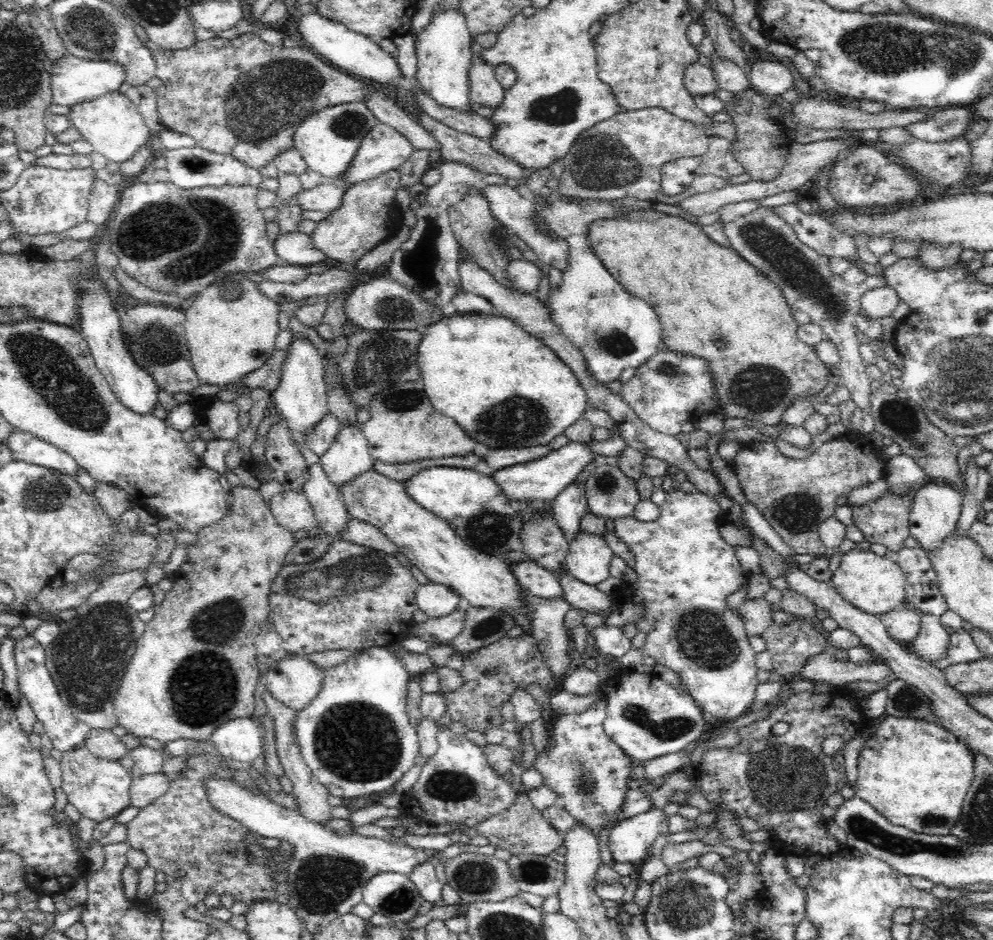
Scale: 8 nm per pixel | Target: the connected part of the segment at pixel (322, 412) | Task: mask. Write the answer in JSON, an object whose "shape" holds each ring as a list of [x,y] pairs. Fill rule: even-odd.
{"shape":[[[292,334],[292,342],[287,349],[281,380],[271,393],[271,402],[287,424],[295,448],[301,451],[309,446],[309,433],[329,413],[327,386],[324,378],[325,366],[322,366],[322,353],[306,338]]]}

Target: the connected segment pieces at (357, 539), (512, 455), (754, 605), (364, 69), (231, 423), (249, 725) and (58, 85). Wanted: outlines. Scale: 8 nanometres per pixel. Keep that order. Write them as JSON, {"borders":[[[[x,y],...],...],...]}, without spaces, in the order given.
{"borders":[[[[351,517],[344,534],[342,534],[342,539],[353,544],[380,550],[391,556],[395,556],[399,552],[398,547],[377,526]]],[[[549,444],[544,446],[528,446],[528,448],[490,448],[483,455],[481,469],[492,474],[502,468],[510,468],[518,464],[524,464],[531,460],[546,456],[552,448]]],[[[764,597],[747,600],[737,609],[737,614],[744,622],[747,636],[761,636],[762,632],[774,620],[774,612],[779,604],[768,603]]],[[[304,12],[298,20],[298,32],[304,36],[304,42],[308,42],[313,52],[324,56],[329,65],[336,65],[340,71],[344,71],[352,76],[364,77],[368,81],[380,84],[400,86],[402,71],[398,67],[396,56],[382,50],[376,43],[376,39],[360,34],[356,31],[348,30],[342,23],[328,20],[322,15],[314,12]]],[[[212,396],[196,402],[194,405],[197,421],[208,424],[214,433],[214,438],[224,440],[236,438],[244,430],[246,420],[238,406],[224,402]]],[[[234,718],[211,734],[213,746],[221,756],[236,762],[254,762],[262,754],[260,727],[251,718]]],[[[66,53],[56,59],[50,72],[51,94],[53,104],[72,107],[84,102],[100,99],[102,96],[116,92],[123,84],[124,70],[109,61],[90,61]]]]}

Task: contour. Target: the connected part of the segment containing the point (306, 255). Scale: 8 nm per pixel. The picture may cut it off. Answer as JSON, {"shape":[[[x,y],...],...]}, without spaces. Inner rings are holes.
{"shape":[[[288,232],[280,234],[273,244],[273,249],[286,265],[302,265],[303,267],[314,264],[329,263],[336,265],[321,250],[315,247],[310,234],[298,232]]]}

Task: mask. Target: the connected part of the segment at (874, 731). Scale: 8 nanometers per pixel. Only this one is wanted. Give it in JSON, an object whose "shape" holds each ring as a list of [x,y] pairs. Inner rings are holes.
{"shape":[[[884,715],[870,719],[867,725],[871,727],[871,733],[857,758],[855,795],[869,802],[895,826],[908,827],[919,834],[951,834],[958,824],[962,802],[974,778],[974,752],[946,727],[929,719]]]}

